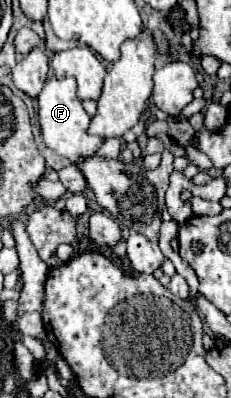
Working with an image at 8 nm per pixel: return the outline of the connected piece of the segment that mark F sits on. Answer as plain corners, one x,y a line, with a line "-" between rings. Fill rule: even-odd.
49,78
37,96
39,102
39,124
43,132
45,144
55,150
59,156
65,156
71,162
77,162
79,156
91,156
101,146
101,138
93,138
87,134
89,114
83,110
81,100
77,98
75,78

